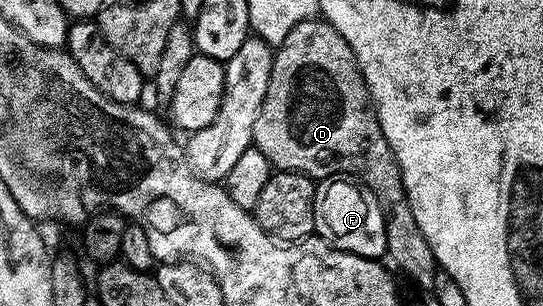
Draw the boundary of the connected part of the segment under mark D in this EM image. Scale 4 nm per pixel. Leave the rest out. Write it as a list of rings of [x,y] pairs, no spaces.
[[[313,17],[302,21],[290,31],[286,41],[282,41],[275,48],[272,57],[270,85],[266,85],[266,101],[262,101],[262,109],[258,109],[258,121],[254,121],[254,137],[252,141],[256,148],[269,159],[273,168],[281,171],[300,171],[303,175],[311,177],[313,181],[323,181],[329,177],[355,177],[359,180],[363,186],[374,193],[374,197],[379,201],[380,208],[384,214],[386,245],[388,246],[387,258],[392,258],[418,286],[424,287],[424,289],[431,289],[438,270],[436,258],[430,249],[430,245],[426,245],[426,237],[422,237],[422,229],[418,225],[418,221],[414,221],[412,207],[408,204],[408,200],[404,198],[404,179],[400,176],[396,158],[393,157],[390,145],[382,133],[382,125],[378,121],[376,111],[372,108],[372,98],[368,96],[368,86],[364,83],[364,78],[360,76],[360,67],[356,63],[352,47],[346,41],[346,37],[342,37],[342,33],[338,33],[338,29],[334,29],[334,25],[330,25],[327,19]]]

